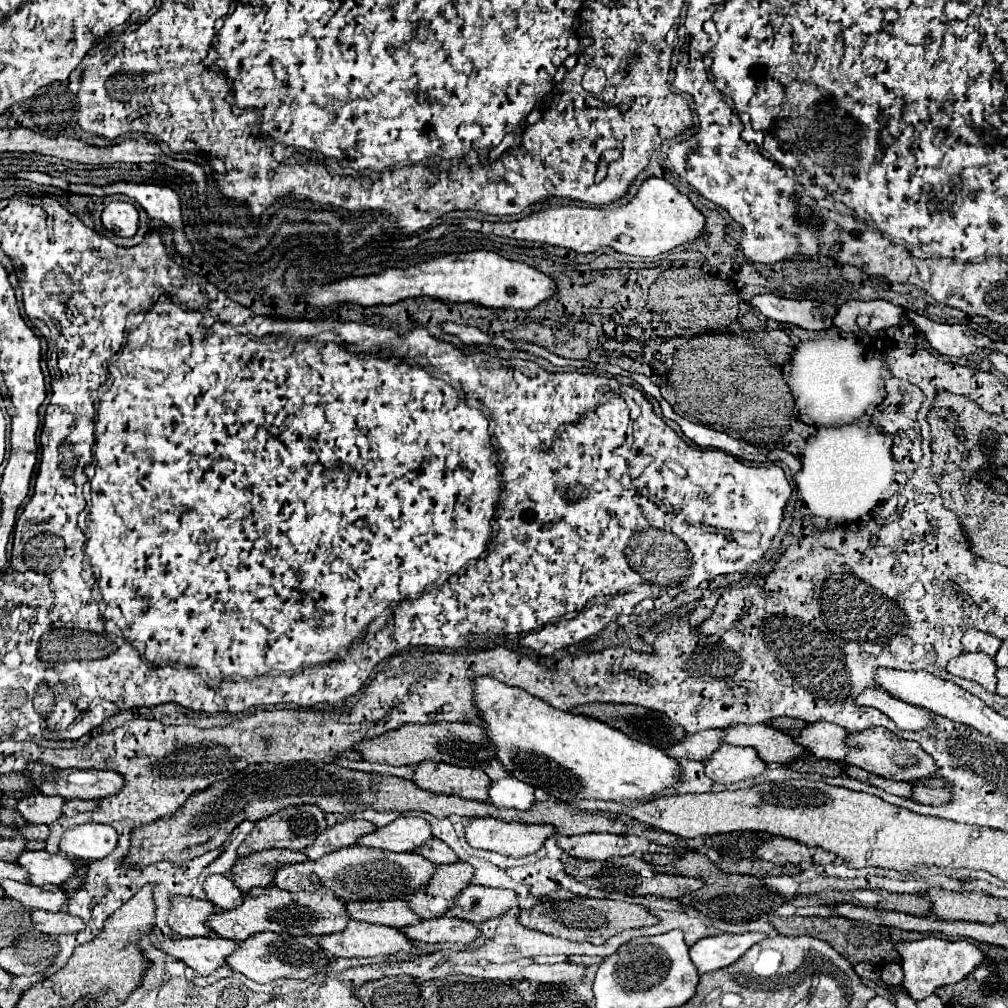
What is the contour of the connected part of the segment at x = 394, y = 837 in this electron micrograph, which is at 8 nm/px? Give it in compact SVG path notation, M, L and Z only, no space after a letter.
M400 817L392 823L388 823L386 827L380 827L374 833L364 835L364 839L360 839L358 845L406 853L406 851L418 849L420 845L424 845L432 837L434 837L432 827L426 819Z

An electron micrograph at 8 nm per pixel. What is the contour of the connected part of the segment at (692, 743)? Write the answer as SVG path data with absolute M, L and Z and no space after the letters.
M710 729L710 731L700 731L694 735L688 735L682 743L676 743L674 747L670 747L666 753L674 759L708 759L712 757L712 753L724 743L724 729Z

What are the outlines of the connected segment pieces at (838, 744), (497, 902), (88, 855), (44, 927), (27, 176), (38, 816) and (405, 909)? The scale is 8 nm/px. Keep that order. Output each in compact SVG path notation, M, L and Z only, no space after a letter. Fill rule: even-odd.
M810 723L802 729L800 741L804 747L808 747L818 759L830 759L830 761L844 761L850 751L854 751L852 745L846 743L850 733L834 723Z
M470 885L456 899L450 915L480 925L488 919L498 919L512 909L518 909L518 895L514 891Z
M86 823L64 833L60 841L60 851L68 857L94 861L108 857L116 849L116 845L118 845L118 833L112 827Z
M32 911L34 929L48 933L48 935L68 935L84 931L86 923L80 917L74 917L66 911L50 913L50 911Z
M20 171L18 172L18 178L28 180L40 185L52 185L52 176L42 173L40 171Z
M28 795L18 801L18 811L28 823L44 823L50 825L62 817L64 807L62 797L48 797L48 795Z
M394 899L394 903L386 901L346 901L350 917L356 921L376 923L376 925L388 925L388 927L408 927L422 921L404 899Z

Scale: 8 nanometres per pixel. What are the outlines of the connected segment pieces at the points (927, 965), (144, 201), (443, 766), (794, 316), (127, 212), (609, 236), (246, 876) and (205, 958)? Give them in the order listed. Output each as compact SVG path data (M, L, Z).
M924 937L920 941L900 943L898 953L902 957L902 971L904 971L904 987L912 999L924 999L934 993L936 987L958 983L968 973L972 973L984 959L982 951L972 945L970 941L946 941L940 937Z
M116 181L106 186L96 186L89 184L70 184L70 193L80 193L80 195L104 195L124 194L132 197L134 201L140 203L140 207L152 217L152 219L162 219L174 229L174 243L180 255L184 257L194 257L194 249L186 237L184 223L182 223L182 211L180 211L180 197L178 193L168 187L168 185L152 185L152 183L126 183L126 181Z
M422 761L412 779L420 789L440 795L458 795L474 801L488 801L490 777L482 769L462 769L448 763Z
M774 293L754 295L750 299L750 305L768 319L792 323L792 325L798 325L802 329L812 329L812 331L828 329L834 317L834 307L828 303L808 301L808 299L802 299L802 301L784 299Z
M112 201L102 211L102 225L120 237L132 237L138 229L138 211L128 201Z
M648 177L642 181L634 199L618 207L578 207L552 205L530 213L518 221L486 223L488 233L512 237L520 241L538 241L566 247L578 253L590 253L598 247L612 247L620 253L638 257L656 257L686 241L694 241L704 231L704 215L666 179Z
M270 849L260 851L258 855L250 855L246 859L238 859L232 867L234 883L240 887L242 893L254 887L268 887L274 883L274 875L284 865L304 863L308 857L300 851L286 851L286 849Z
M182 937L162 941L160 949L184 961L200 975L212 975L218 967L226 965L228 957L238 949L238 945L222 937L192 937L192 939Z

